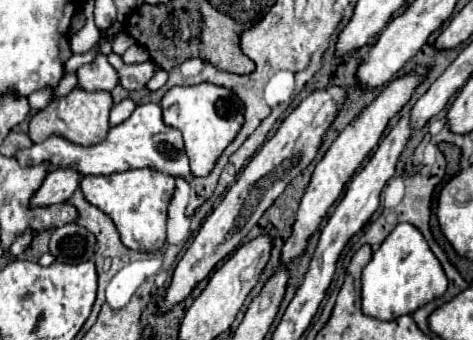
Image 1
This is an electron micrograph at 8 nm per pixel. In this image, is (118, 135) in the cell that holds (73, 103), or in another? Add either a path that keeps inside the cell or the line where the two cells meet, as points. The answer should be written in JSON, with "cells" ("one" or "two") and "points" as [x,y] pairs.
{"cells":"two","points":[[51,136],[62,136],[65,140],[73,142],[73,144],[87,147],[103,141],[104,137],[107,137],[110,126]]}

